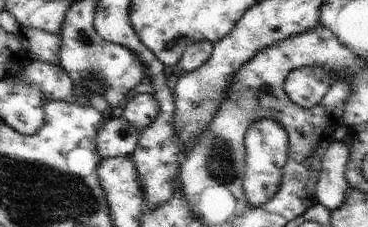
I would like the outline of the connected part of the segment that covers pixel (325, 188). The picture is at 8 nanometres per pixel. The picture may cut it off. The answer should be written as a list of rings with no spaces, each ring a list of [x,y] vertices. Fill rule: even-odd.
[[[332,141],[324,153],[319,181],[315,187],[317,202],[327,209],[339,209],[347,199],[349,183],[345,171],[349,166],[349,148],[342,141]]]

